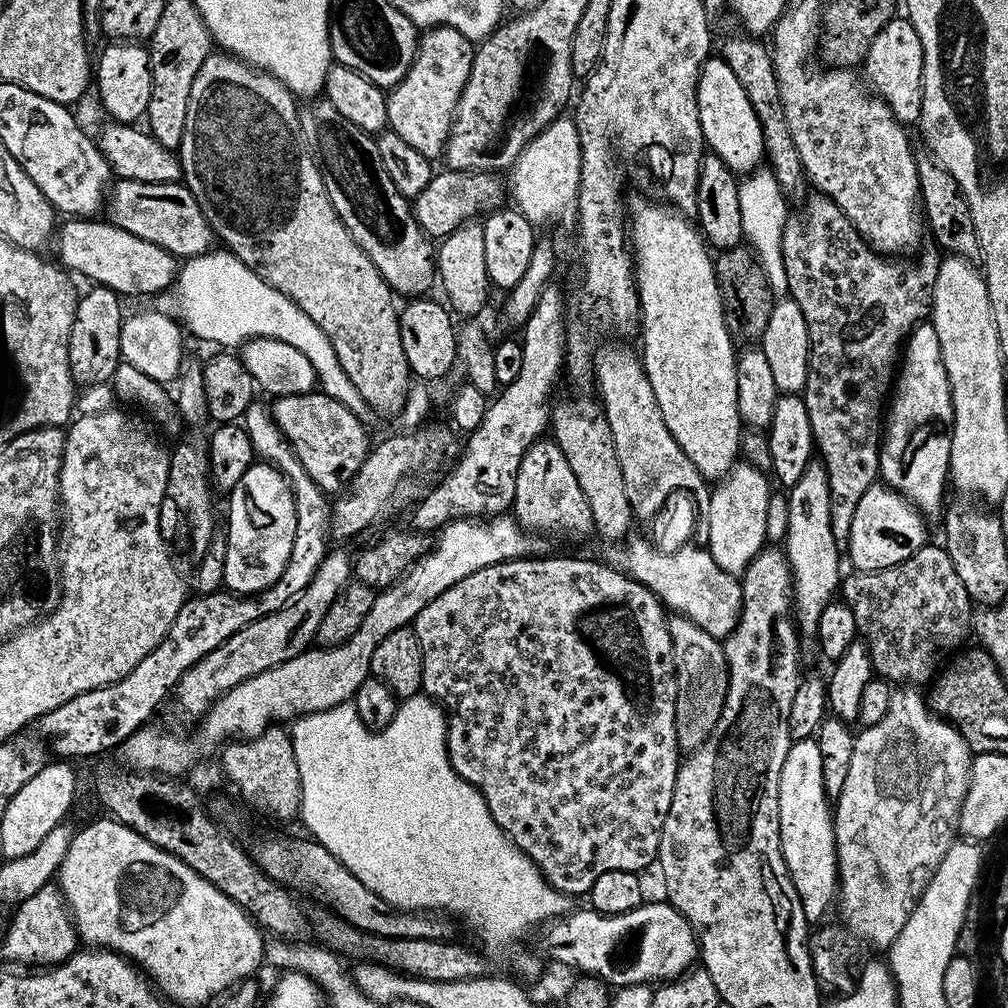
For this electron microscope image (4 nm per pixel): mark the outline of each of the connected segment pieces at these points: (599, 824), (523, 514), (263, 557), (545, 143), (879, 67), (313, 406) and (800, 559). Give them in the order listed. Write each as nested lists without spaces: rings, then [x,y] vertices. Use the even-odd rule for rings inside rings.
[[[552,556],[549,560],[528,560],[529,558],[517,558],[515,560],[503,560],[501,564],[486,566],[450,586],[434,602],[430,602],[416,615],[414,627],[418,646],[422,646],[422,682],[420,683],[423,695],[432,697],[446,713],[448,733],[446,734],[446,746],[450,766],[460,775],[460,779],[470,782],[486,798],[486,806],[492,811],[492,817],[497,826],[531,858],[540,868],[540,873],[546,877],[551,888],[558,889],[569,898],[583,897],[594,886],[594,881],[606,874],[606,870],[626,870],[627,872],[643,873],[643,868],[653,867],[660,850],[662,838],[662,826],[666,822],[666,814],[670,814],[670,802],[674,798],[674,786],[676,775],[682,763],[681,751],[676,747],[676,719],[674,718],[674,702],[676,701],[676,663],[672,657],[672,639],[666,619],[666,609],[660,599],[644,584],[625,574],[619,567],[607,568],[596,560],[579,560],[576,556]]]
[[[541,438],[522,454],[522,466],[518,466],[514,519],[521,528],[532,532],[553,532],[556,536],[584,536],[593,531],[590,502],[566,462],[566,454],[551,438]]]
[[[253,462],[242,482],[227,493],[228,549],[224,559],[224,588],[239,597],[253,597],[277,582],[292,553],[296,537],[296,511],[292,487],[280,469],[267,462]]]
[[[557,118],[547,128],[539,129],[525,143],[523,150],[520,151],[520,157],[510,168],[511,199],[512,196],[516,199],[515,207],[537,230],[543,229],[544,223],[553,224],[556,228],[572,230],[578,223],[580,167],[582,166],[580,139],[575,119],[564,119]]]
[[[893,18],[882,26],[864,55],[863,68],[863,79],[870,85],[871,91],[888,105],[897,120],[905,126],[915,125],[922,110],[924,55],[922,38],[918,38],[918,30],[914,30],[907,18]]]
[[[323,390],[275,397],[271,409],[276,425],[284,431],[284,436],[291,442],[296,457],[306,466],[306,474],[310,474],[310,478],[314,478],[314,482],[325,494],[343,493],[351,485],[370,451],[368,432],[364,429],[363,424],[365,421],[361,417],[355,416],[342,402],[327,396]]]
[[[813,458],[808,463],[806,470],[802,470],[802,478],[787,489],[786,495],[790,506],[790,526],[782,541],[782,551],[792,571],[794,623],[801,637],[812,638],[818,630],[822,610],[832,603],[842,579],[842,548],[834,538],[834,530],[830,530],[830,482],[819,459]]]

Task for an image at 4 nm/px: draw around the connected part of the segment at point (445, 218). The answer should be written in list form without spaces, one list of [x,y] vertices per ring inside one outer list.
[[[488,170],[443,171],[437,171],[426,190],[422,190],[422,194],[411,201],[412,213],[416,215],[418,226],[429,238],[449,236],[454,230],[458,230],[458,226],[467,224],[473,218],[495,212],[505,203],[506,184],[496,177],[499,175]]]

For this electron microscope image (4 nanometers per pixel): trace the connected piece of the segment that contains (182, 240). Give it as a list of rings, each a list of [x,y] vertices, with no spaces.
[[[117,179],[107,197],[106,212],[109,212],[109,219],[117,228],[156,244],[177,258],[202,255],[214,244],[214,233],[194,194],[190,194],[190,190],[180,182],[151,184]]]

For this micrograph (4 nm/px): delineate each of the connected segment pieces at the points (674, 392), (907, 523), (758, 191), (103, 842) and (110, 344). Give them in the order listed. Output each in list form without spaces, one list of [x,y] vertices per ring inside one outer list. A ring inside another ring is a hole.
[[[660,202],[648,203],[652,204],[640,204],[633,212],[632,209],[630,212],[630,251],[634,257],[636,292],[640,296],[638,329],[640,328],[640,336],[644,339],[644,352],[642,351],[644,372],[648,375],[648,386],[652,398],[656,402],[656,409],[662,414],[662,422],[666,422],[666,430],[670,430],[674,442],[678,442],[678,446],[688,460],[689,465],[705,481],[712,480],[711,482],[716,482],[732,471],[740,454],[742,421],[738,410],[738,378],[736,377],[736,357],[738,352],[734,347],[733,338],[728,332],[728,327],[724,321],[724,303],[720,297],[720,287],[716,285],[714,260],[711,255],[708,257],[708,252],[710,253],[709,245],[698,231],[697,225],[687,215],[677,212],[671,206],[665,206]]]
[[[883,482],[872,484],[854,508],[850,538],[846,542],[847,561],[849,558],[850,566],[858,572],[877,572],[886,570],[886,566],[898,566],[898,562],[910,558],[910,554],[929,543],[928,528],[924,524],[927,524],[925,517],[899,492]]]
[[[761,166],[739,181],[738,201],[742,214],[743,239],[747,247],[756,253],[756,260],[762,266],[766,278],[770,282],[773,297],[780,298],[787,293],[786,266],[782,262],[782,230],[788,220],[789,201],[778,186],[771,168]]]
[[[113,818],[96,820],[88,824],[84,829],[77,831],[70,842],[70,850],[66,850],[66,858],[62,858],[60,871],[58,873],[58,887],[68,903],[68,910],[72,913],[72,923],[76,925],[77,937],[85,945],[93,948],[103,948],[110,952],[116,952],[119,956],[125,956],[132,961],[137,968],[143,970],[154,981],[155,987],[173,1005],[176,1004],[204,1004],[207,1000],[215,1001],[223,997],[225,993],[236,987],[242,980],[249,979],[256,967],[264,964],[263,942],[264,936],[252,916],[240,908],[236,902],[227,897],[222,890],[218,890],[206,878],[191,869],[186,862],[182,862],[174,854],[159,849],[154,843],[148,842],[146,838],[136,833],[124,824]]]
[[[92,286],[85,296],[83,293],[77,299],[74,324],[68,339],[71,376],[75,383],[89,386],[109,383],[115,377],[117,366],[122,360],[121,326],[126,319],[126,312],[120,309],[120,303],[120,293],[103,286]]]

